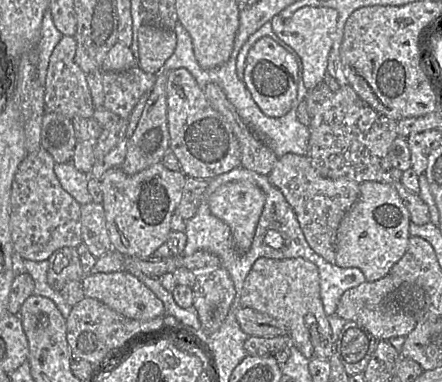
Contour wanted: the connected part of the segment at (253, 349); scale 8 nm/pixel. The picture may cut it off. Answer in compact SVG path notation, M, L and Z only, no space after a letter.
M249 336L244 343L248 355L273 358L279 366L287 362L292 347L293 343L289 336Z

